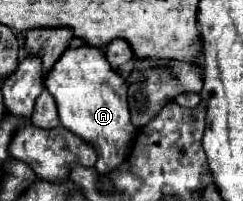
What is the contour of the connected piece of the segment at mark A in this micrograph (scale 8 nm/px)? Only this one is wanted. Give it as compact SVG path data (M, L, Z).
M80 46L74 50L68 48L60 56L60 60L44 76L44 86L56 98L62 126L96 148L98 162L94 168L106 184L106 174L116 170L122 160L126 160L136 136L136 128L130 124L126 80L110 68L104 50Z

